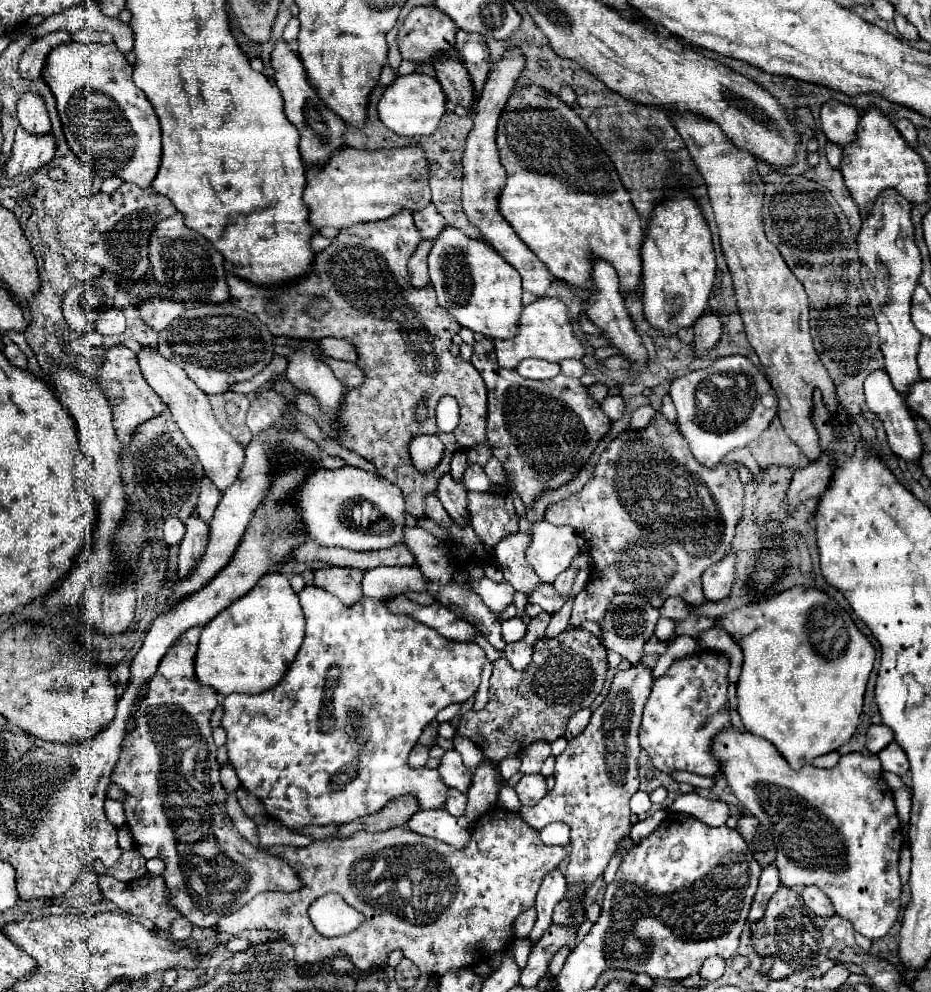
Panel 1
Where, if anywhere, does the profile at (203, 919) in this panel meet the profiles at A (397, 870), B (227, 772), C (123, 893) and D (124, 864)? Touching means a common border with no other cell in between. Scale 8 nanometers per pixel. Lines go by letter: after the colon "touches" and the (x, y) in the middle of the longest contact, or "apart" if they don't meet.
A: touches (269, 889)
B: touches (221, 781)
C: touches (168, 898)
D: touches (139, 852)

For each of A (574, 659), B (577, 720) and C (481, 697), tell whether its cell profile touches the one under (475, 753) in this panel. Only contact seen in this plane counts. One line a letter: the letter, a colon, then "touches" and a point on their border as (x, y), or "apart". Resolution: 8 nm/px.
A: touches (473, 742)
B: apart
C: apart

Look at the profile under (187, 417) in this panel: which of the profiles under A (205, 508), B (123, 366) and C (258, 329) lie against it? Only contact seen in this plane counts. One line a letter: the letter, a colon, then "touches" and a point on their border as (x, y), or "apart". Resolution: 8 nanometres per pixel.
A: touches (213, 483)
B: touches (148, 384)
C: touches (183, 370)

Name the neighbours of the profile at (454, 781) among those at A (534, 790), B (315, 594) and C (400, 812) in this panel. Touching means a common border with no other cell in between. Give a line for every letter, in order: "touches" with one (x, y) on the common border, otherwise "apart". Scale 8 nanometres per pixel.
A: apart
B: touches (441, 779)
C: apart

